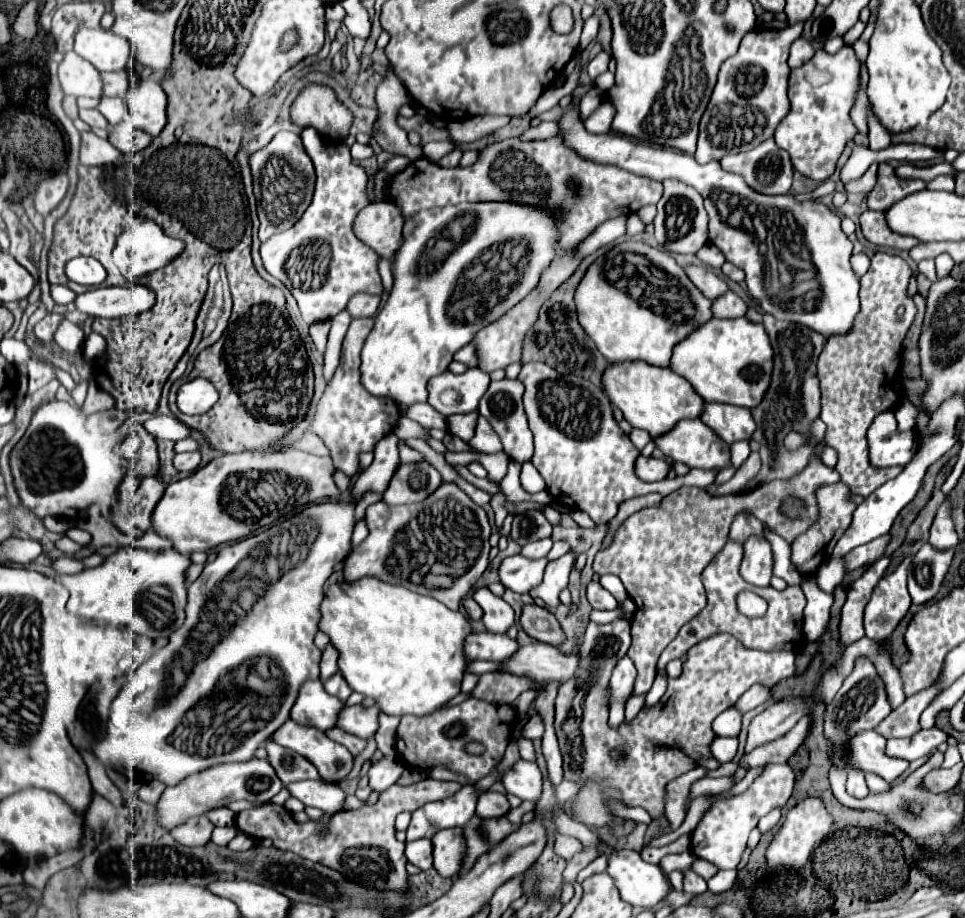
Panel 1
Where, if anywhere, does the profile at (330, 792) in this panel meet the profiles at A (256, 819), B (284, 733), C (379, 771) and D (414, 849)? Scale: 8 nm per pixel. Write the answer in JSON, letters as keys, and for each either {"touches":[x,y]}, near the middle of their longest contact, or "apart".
{"A":{"touches":[337,811]},"B":{"touches":[328,781]},"C":"apart","D":"apart"}

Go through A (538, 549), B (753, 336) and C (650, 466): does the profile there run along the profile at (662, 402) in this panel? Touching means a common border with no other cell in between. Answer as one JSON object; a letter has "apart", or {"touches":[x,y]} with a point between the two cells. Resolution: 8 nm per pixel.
{"A":"apart","B":{"touches":[688,382]},"C":"apart"}

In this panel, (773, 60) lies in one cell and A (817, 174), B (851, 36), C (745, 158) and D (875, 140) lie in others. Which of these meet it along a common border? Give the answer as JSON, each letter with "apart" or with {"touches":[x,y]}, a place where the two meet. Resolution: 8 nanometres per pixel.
{"A":{"touches":[789,103]},"B":"apart","C":{"touches":[746,151]},"D":"apart"}

